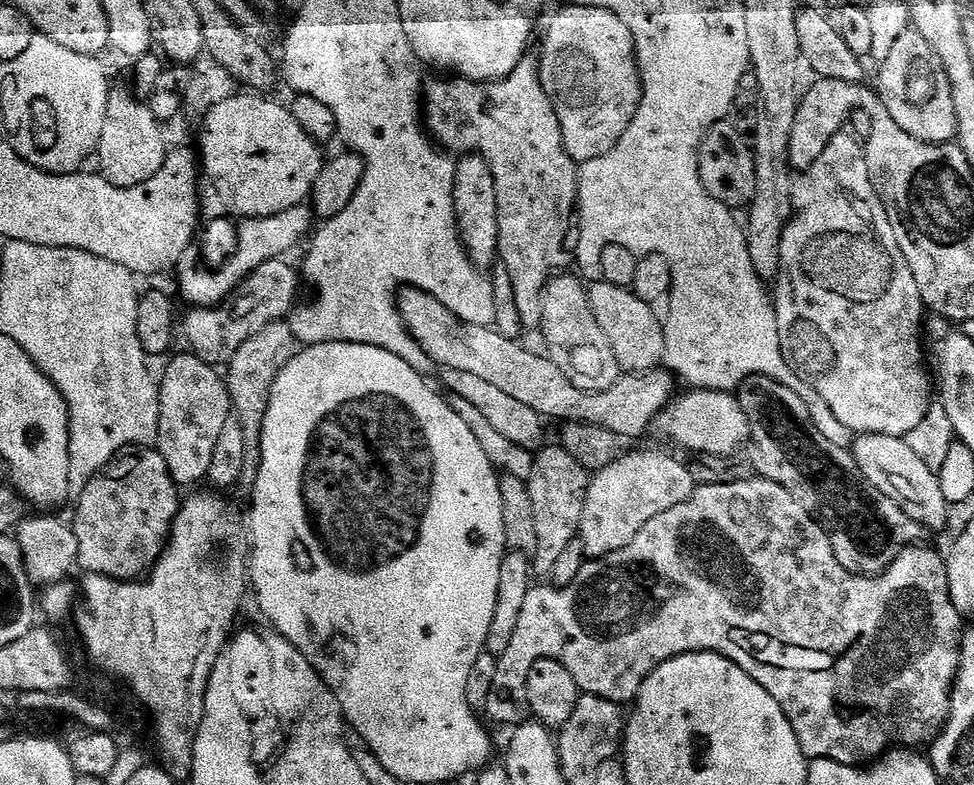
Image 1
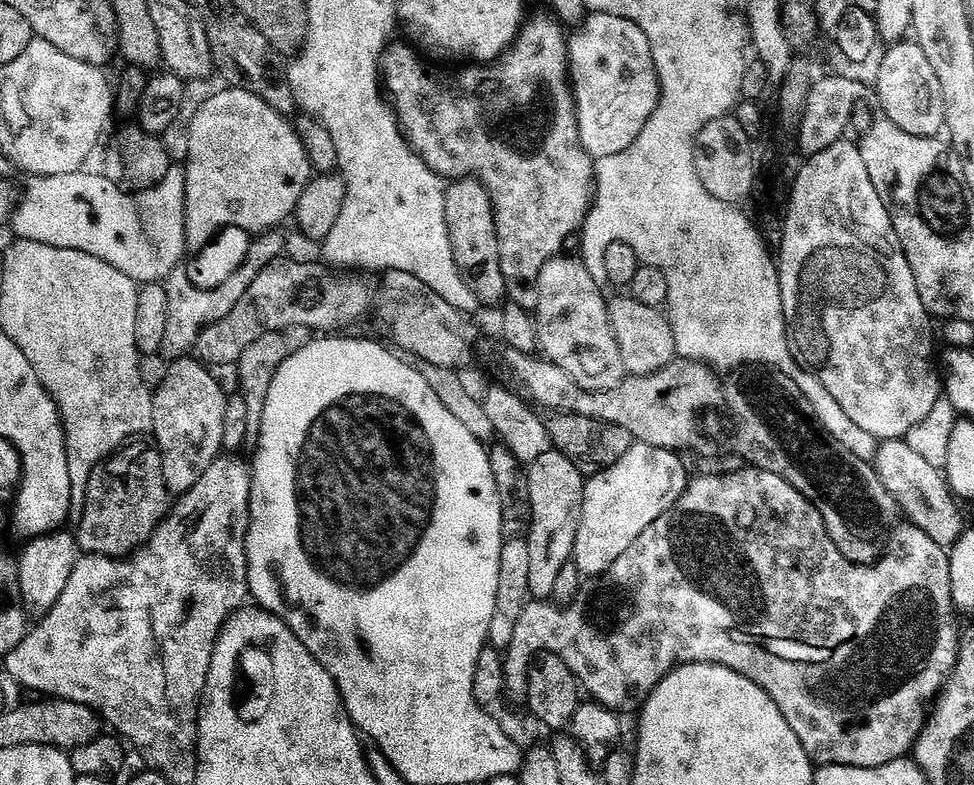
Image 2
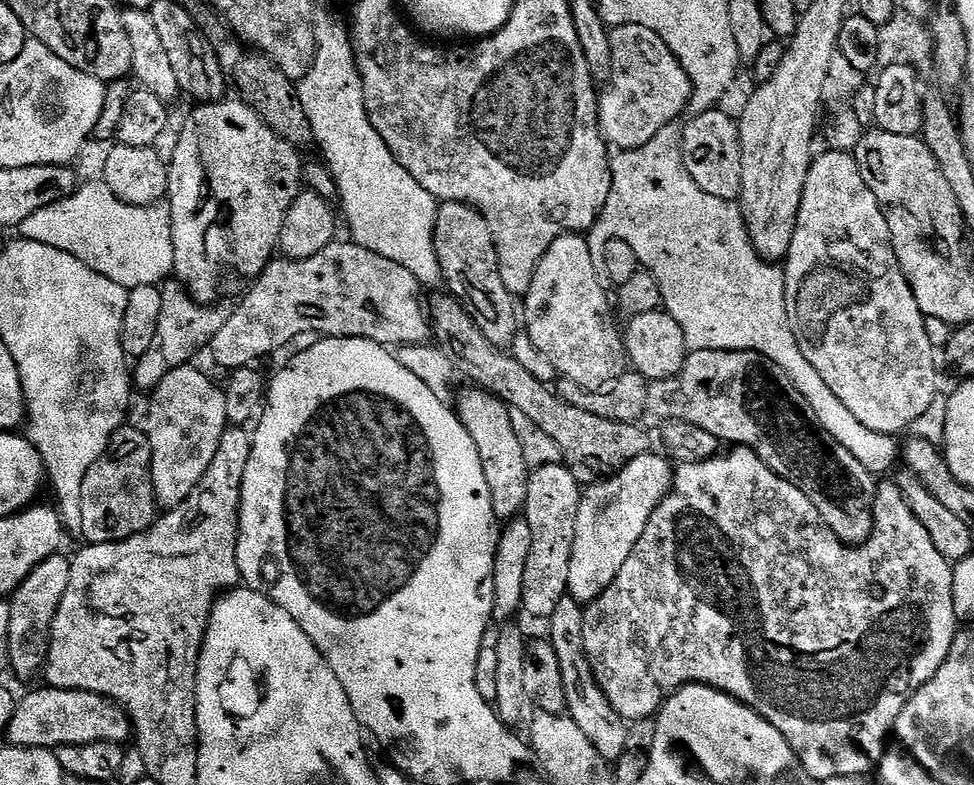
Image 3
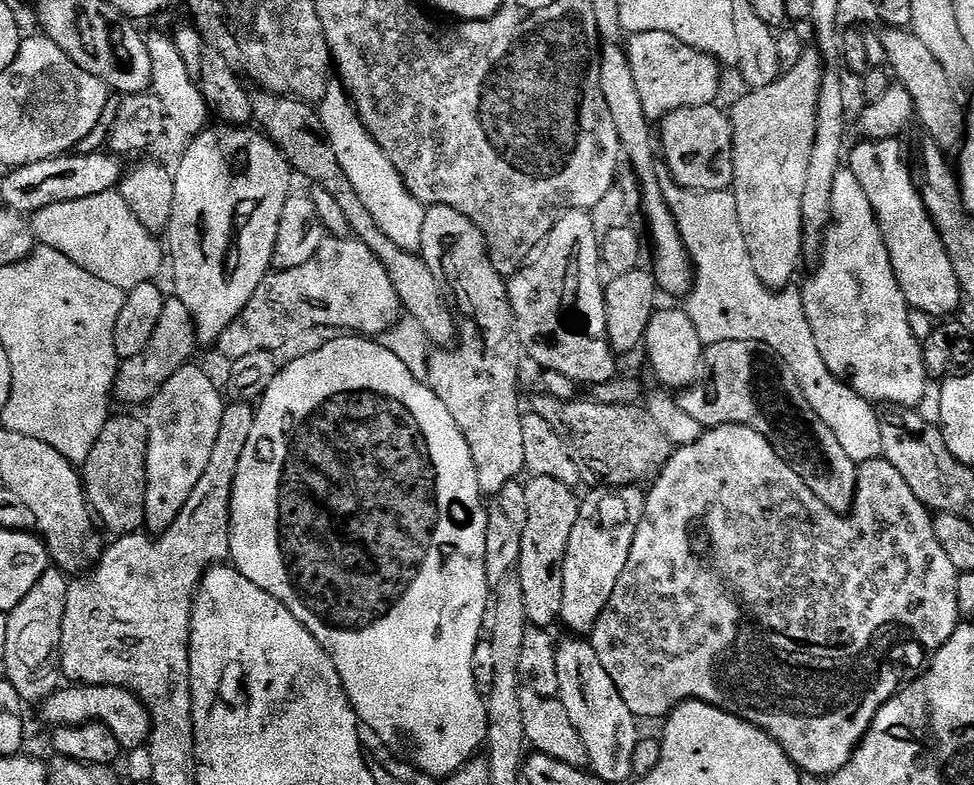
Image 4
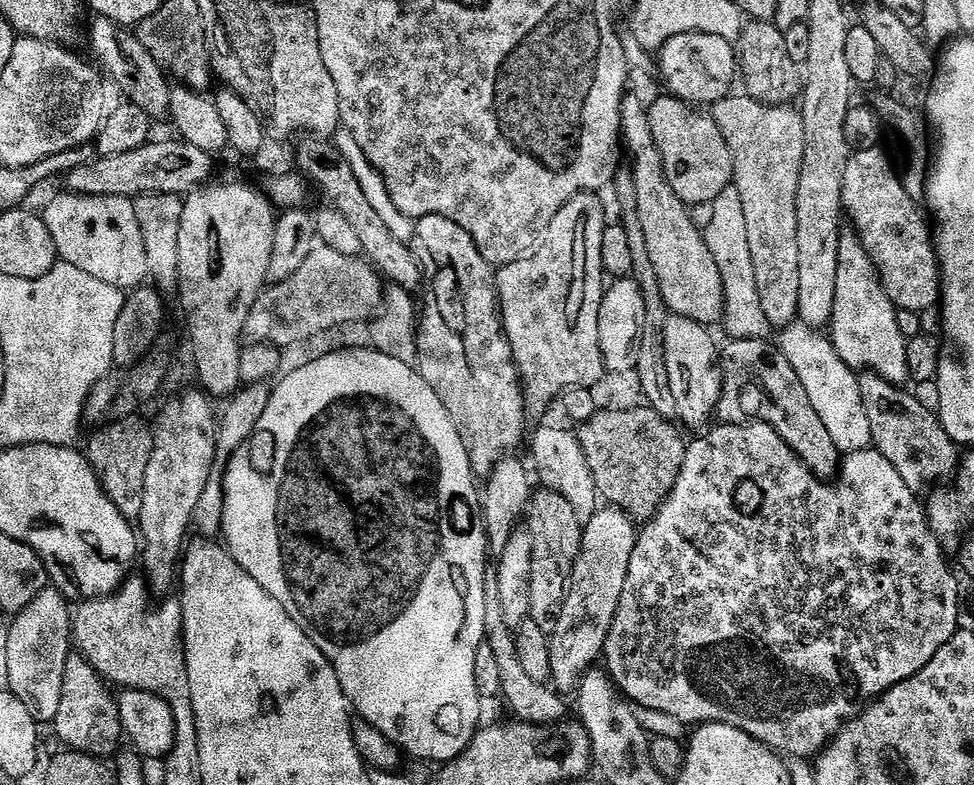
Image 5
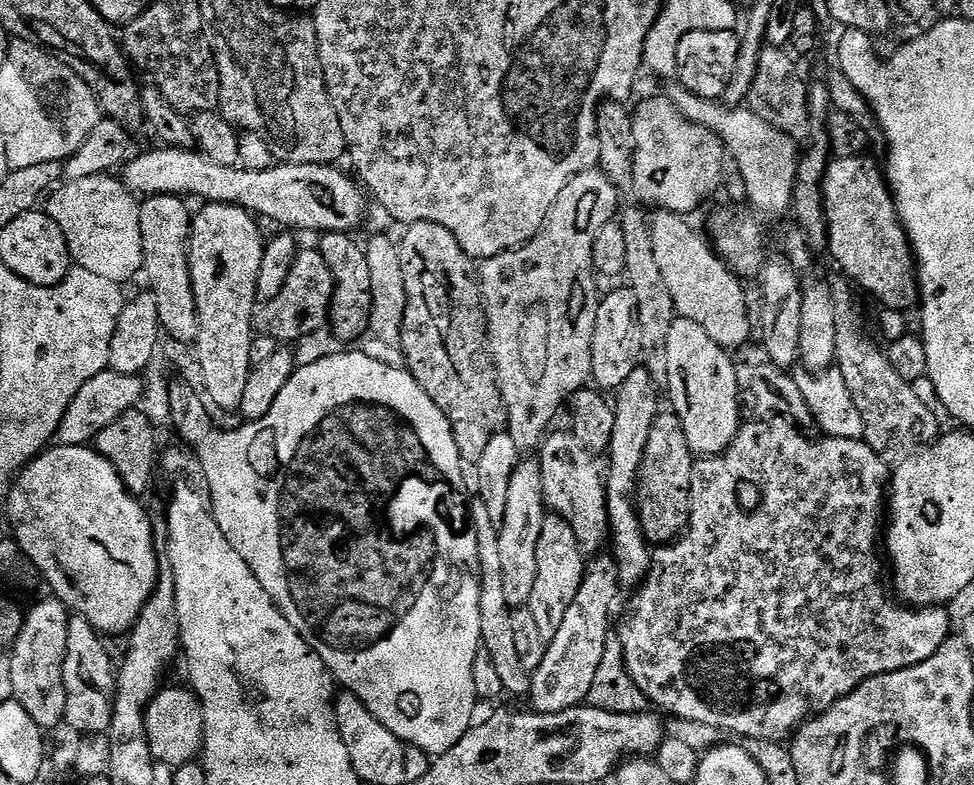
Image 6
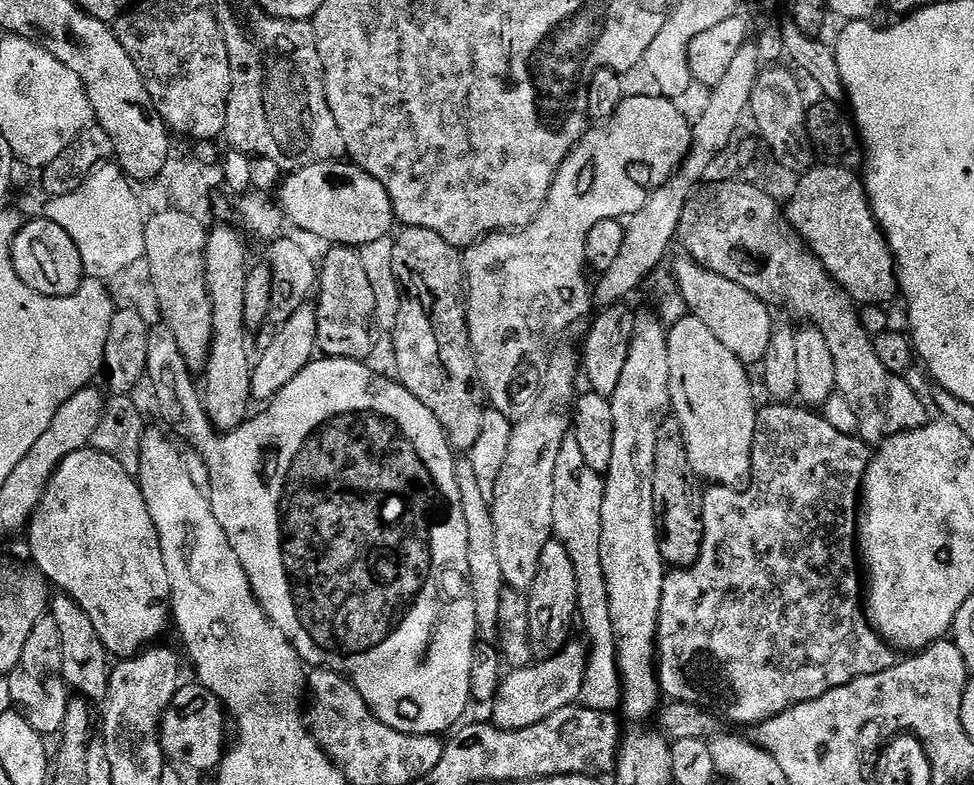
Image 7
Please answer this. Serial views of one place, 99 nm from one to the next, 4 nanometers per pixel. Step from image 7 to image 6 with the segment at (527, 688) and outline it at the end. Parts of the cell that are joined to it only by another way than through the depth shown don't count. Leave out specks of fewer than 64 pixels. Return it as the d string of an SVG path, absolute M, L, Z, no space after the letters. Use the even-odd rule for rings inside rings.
M604 555L587 561L584 581L578 594L574 594L574 602L570 602L570 610L566 610L566 618L562 618L562 627L552 640L547 641L542 666L531 673L532 684L527 699L532 700L530 708L533 712L558 714L562 710L581 707L588 699L590 686L594 686L610 635L608 619L612 616L612 599L622 591L615 559Z

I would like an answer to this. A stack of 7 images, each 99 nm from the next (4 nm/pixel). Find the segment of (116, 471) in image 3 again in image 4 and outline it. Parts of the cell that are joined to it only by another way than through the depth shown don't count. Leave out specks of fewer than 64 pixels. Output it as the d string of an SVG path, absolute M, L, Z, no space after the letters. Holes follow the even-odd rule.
M113 415L106 426L102 426L102 434L98 434L98 442L94 442L94 450L90 450L90 458L86 458L82 466L88 506L99 527L109 537L130 536L145 527L147 457L147 423L143 419L135 420L132 416Z

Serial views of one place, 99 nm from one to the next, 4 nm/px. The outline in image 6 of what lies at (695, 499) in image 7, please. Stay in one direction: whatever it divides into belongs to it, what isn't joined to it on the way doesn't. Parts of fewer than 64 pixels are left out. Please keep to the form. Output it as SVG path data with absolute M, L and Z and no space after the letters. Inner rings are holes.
M671 410L661 411L654 426L650 428L650 442L646 442L644 461L640 467L640 479L636 481L636 513L644 536L652 546L663 546L673 543L684 535L688 529L690 506L692 505L692 466L694 457L690 450L690 442L686 442L686 430L682 430L682 422Z

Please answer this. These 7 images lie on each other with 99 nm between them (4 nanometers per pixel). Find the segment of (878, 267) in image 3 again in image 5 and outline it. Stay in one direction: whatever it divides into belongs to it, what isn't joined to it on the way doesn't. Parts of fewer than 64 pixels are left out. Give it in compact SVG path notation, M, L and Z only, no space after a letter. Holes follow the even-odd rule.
M844 230L840 233L840 245L838 246L838 278L834 285L834 314L832 322L826 332L830 337L836 356L853 370L873 372L886 382L897 386L909 383L908 367L906 366L906 346L902 330L898 330L898 309L890 302L884 287L880 285L880 276L876 273L874 262L862 246L862 242L856 237L855 231Z

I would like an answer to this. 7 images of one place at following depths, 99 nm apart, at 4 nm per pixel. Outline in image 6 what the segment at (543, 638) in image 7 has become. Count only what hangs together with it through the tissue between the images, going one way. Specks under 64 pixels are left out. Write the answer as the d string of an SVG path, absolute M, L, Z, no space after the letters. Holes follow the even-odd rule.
M545 515L542 534L538 534L538 578L534 578L534 591L526 605L530 614L534 614L545 642L552 640L562 627L562 618L566 618L566 610L570 610L570 602L574 602L574 594L578 594L584 581L585 567L585 553L581 552L578 538L574 538L574 530L570 530L570 524L561 516Z

